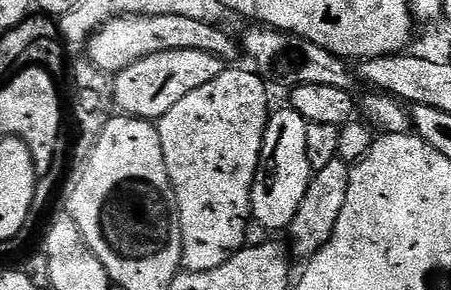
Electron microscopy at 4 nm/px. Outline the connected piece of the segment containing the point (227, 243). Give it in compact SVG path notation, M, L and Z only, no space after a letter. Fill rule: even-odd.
M237 67L222 68L221 74L211 79L211 83L203 83L199 91L191 91L191 95L179 99L179 103L156 122L167 175L177 200L183 239L181 264L191 273L215 271L215 267L227 263L227 259L246 248L245 232L251 226L251 191L271 108L266 82L248 68L233 68Z

